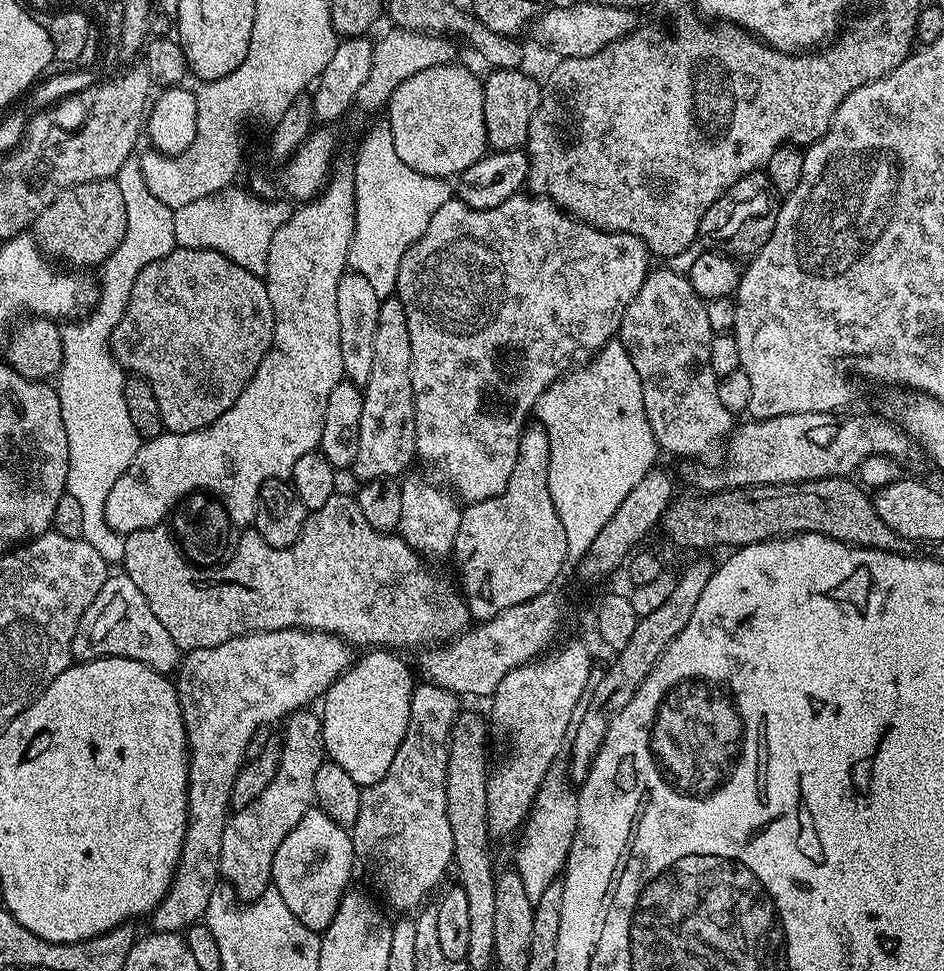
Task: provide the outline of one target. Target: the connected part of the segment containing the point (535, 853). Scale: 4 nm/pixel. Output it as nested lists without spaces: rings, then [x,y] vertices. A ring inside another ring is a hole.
[[[567,755],[556,756],[550,770],[546,772],[546,778],[539,786],[532,808],[518,834],[520,840],[516,848],[513,867],[522,878],[526,896],[532,903],[542,898],[542,893],[552,881],[563,873],[573,835],[577,830],[578,810],[574,790],[570,788],[572,780],[568,771],[568,762]]]

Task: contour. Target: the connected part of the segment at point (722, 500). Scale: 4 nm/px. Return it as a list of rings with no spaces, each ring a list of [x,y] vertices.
[[[847,476],[818,478],[801,484],[753,484],[746,488],[725,488],[723,492],[692,495],[696,496],[681,495],[673,499],[662,519],[665,534],[682,548],[716,548],[719,544],[744,548],[747,544],[777,540],[779,536],[797,536],[800,532],[817,532],[843,544],[877,548],[883,552],[907,553],[910,548],[909,541],[896,536],[894,530],[878,518],[873,497],[855,479]]]

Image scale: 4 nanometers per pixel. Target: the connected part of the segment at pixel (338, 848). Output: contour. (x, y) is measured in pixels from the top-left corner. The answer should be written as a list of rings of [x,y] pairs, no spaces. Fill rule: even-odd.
[[[309,810],[282,838],[278,854],[274,854],[271,887],[282,894],[282,902],[290,906],[290,914],[310,930],[323,933],[330,926],[344,893],[352,880],[354,853],[349,829],[338,826],[325,812]]]

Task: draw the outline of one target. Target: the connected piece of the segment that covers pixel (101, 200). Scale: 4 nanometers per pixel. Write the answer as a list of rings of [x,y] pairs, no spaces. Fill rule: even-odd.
[[[115,179],[70,186],[58,194],[58,198],[54,198],[42,214],[38,214],[34,225],[40,251],[53,261],[76,270],[95,269],[103,264],[110,254],[114,254],[114,250],[118,250],[122,234],[126,234],[126,202],[122,202],[122,190],[118,190]]]

